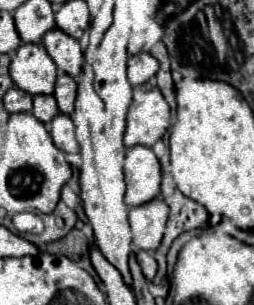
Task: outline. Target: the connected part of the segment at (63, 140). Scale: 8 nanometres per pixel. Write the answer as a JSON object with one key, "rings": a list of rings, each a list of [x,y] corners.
{"rings":[[[66,114],[54,116],[54,120],[50,122],[50,136],[52,136],[54,144],[64,152],[78,152],[80,150],[76,138],[74,138],[74,124],[72,124],[70,116],[66,116]]]}

